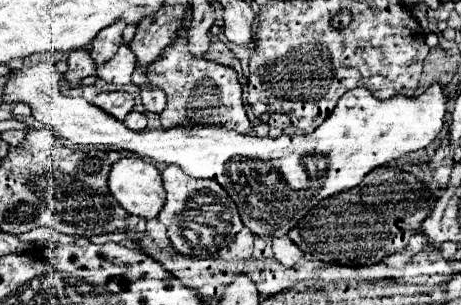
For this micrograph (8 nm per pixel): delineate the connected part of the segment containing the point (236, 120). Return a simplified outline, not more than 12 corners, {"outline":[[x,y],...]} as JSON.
{"outline":[[179,40],[151,64],[161,126],[249,132],[235,70]]}

